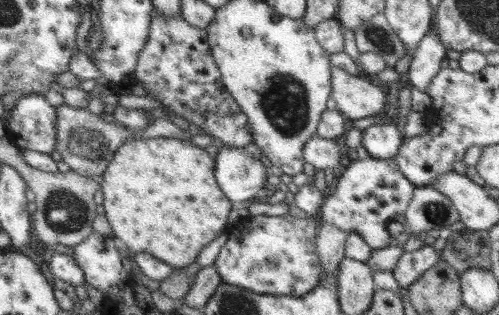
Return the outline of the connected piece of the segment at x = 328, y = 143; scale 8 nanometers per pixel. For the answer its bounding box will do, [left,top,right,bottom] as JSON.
[303,134,342,169]

